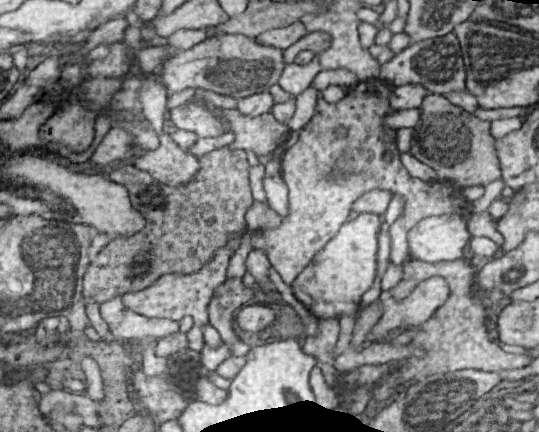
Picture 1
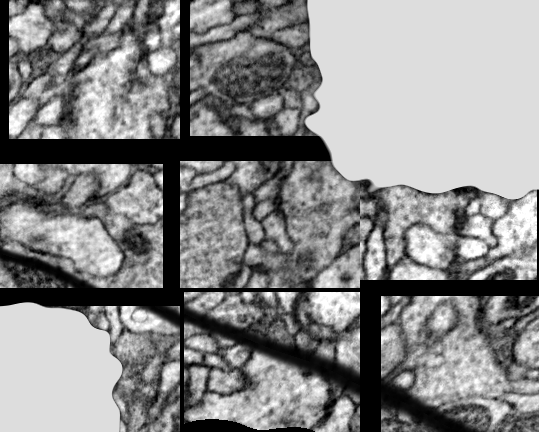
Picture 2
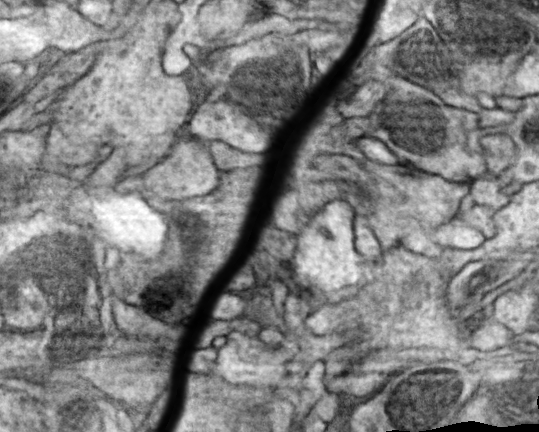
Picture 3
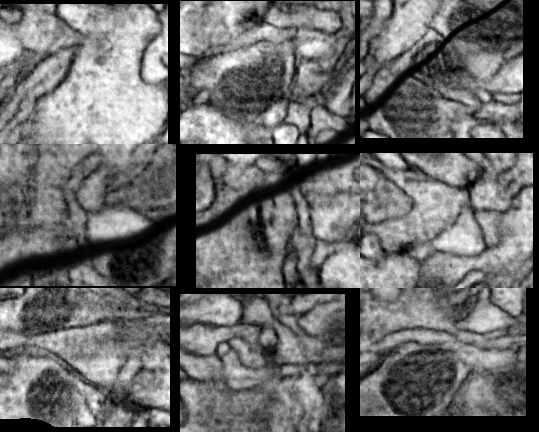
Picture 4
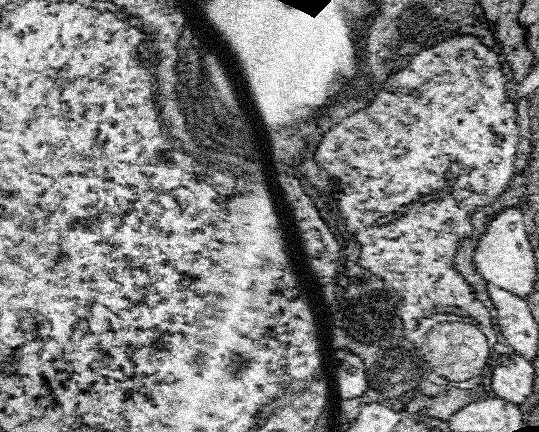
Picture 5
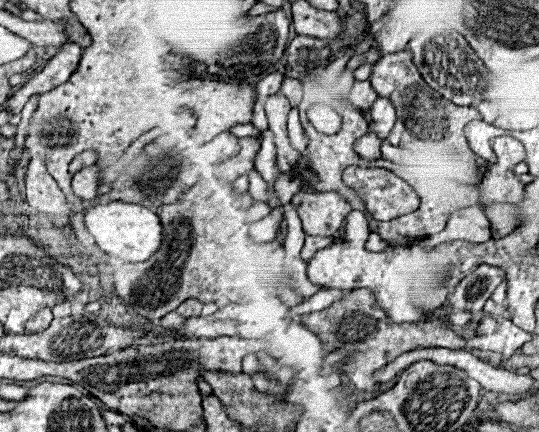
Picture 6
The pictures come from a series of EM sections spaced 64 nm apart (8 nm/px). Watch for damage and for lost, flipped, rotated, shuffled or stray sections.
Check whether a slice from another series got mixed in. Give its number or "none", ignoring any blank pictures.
5

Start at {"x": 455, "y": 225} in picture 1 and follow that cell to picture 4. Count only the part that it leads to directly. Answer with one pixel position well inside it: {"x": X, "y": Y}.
{"x": 419, "y": 251}

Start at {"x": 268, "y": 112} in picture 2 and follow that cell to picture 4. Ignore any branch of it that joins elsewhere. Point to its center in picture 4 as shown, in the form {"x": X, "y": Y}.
{"x": 273, "y": 117}

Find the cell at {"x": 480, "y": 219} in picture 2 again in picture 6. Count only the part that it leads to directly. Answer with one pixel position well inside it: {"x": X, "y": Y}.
{"x": 505, "y": 218}

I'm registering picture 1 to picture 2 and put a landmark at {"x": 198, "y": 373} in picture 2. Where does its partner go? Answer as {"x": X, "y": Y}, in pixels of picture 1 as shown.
{"x": 188, "y": 384}

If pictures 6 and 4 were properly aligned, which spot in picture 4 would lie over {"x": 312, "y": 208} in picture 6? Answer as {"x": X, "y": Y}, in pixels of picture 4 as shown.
{"x": 322, "y": 209}

